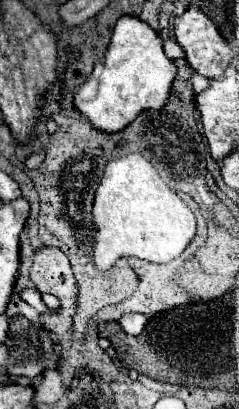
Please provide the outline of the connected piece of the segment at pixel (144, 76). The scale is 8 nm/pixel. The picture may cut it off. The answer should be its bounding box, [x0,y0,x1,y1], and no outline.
[74,16,176,134]

